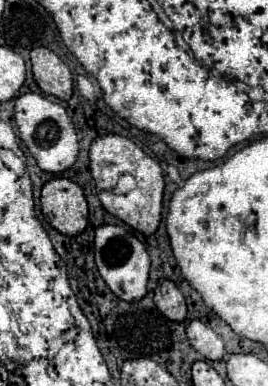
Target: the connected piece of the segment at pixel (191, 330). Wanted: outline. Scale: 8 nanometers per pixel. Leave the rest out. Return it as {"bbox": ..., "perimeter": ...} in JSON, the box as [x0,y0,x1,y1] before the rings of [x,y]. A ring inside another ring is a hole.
{"bbox":[186,320,226,360],"perimeter":[[[192,320],[186,328],[188,342],[194,350],[198,350],[206,360],[222,360],[226,350],[222,338],[208,326],[204,326],[200,320]]]}

